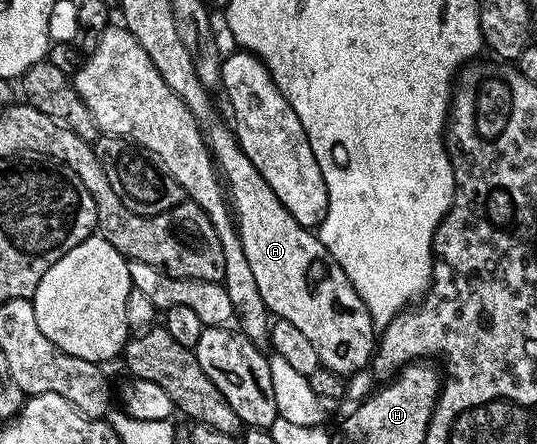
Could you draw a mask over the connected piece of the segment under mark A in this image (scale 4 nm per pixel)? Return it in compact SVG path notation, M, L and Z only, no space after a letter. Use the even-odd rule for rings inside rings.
M223 125L206 126L205 136L208 148L225 178L241 247L245 251L245 259L249 259L253 279L257 279L257 291L261 291L261 299L265 299L268 313L293 323L313 343L322 368L331 369L340 375L352 375L366 370L377 348L377 330L361 295L357 295L345 271L336 263L333 255L329 255L318 236L312 230L301 227L301 223L297 223L297 219L293 219L293 215L289 215L289 211L281 207L281 199L277 199L277 195L273 195L273 187L269 187L265 179L261 179L261 171L257 171L257 167L249 163L249 155L241 151L239 140L228 126L227 129Z

